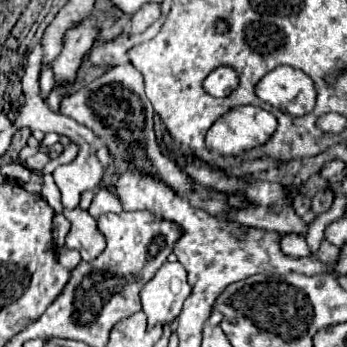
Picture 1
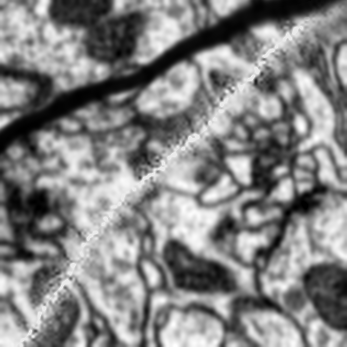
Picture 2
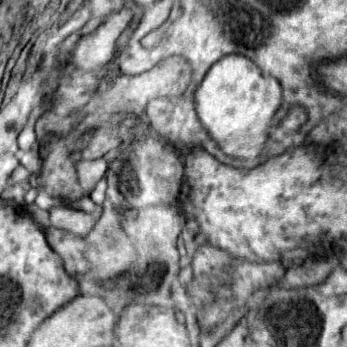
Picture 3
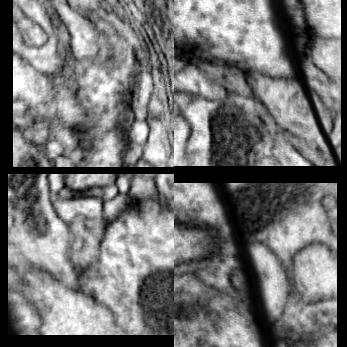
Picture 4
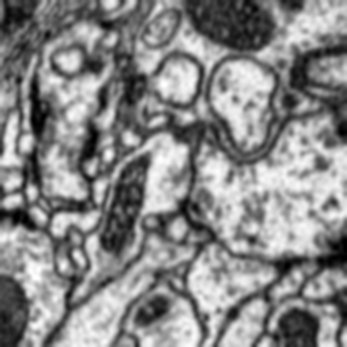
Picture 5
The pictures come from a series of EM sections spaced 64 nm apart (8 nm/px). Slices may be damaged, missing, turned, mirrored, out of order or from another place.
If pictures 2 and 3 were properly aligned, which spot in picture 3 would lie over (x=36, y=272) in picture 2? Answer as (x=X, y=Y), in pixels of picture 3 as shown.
(x=314, y=297)

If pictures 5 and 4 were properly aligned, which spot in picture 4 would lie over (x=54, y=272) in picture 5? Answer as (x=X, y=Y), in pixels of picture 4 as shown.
(x=103, y=267)

